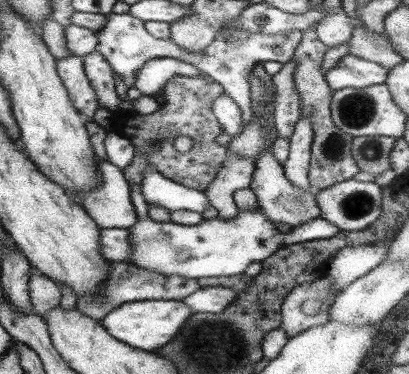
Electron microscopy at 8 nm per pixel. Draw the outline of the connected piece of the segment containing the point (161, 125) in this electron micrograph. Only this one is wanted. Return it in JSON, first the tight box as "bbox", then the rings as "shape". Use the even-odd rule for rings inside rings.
{"bbox":[112,75,227,191],"shape":[[[175,75],[166,81],[159,96],[159,107],[153,113],[149,115],[114,113],[112,131],[119,132],[129,139],[134,148],[133,158],[123,170],[129,186],[139,187],[142,172],[151,167],[173,182],[202,191],[226,157],[227,148],[215,143],[214,138],[221,133],[221,127],[210,109],[210,104],[223,92],[222,86],[210,77]],[[178,136],[192,138],[192,149],[188,154],[179,154],[174,149],[172,142]]]}

